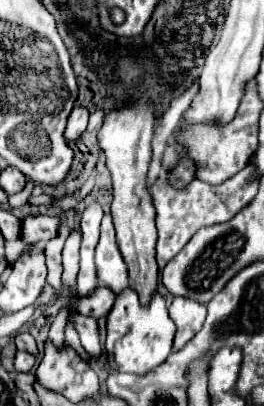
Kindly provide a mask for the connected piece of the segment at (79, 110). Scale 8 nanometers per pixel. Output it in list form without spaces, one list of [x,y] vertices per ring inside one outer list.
[[[76,105],[68,117],[68,125],[66,125],[66,137],[70,141],[76,141],[84,131],[86,131],[86,125],[88,125],[88,109],[82,107],[82,105]]]

